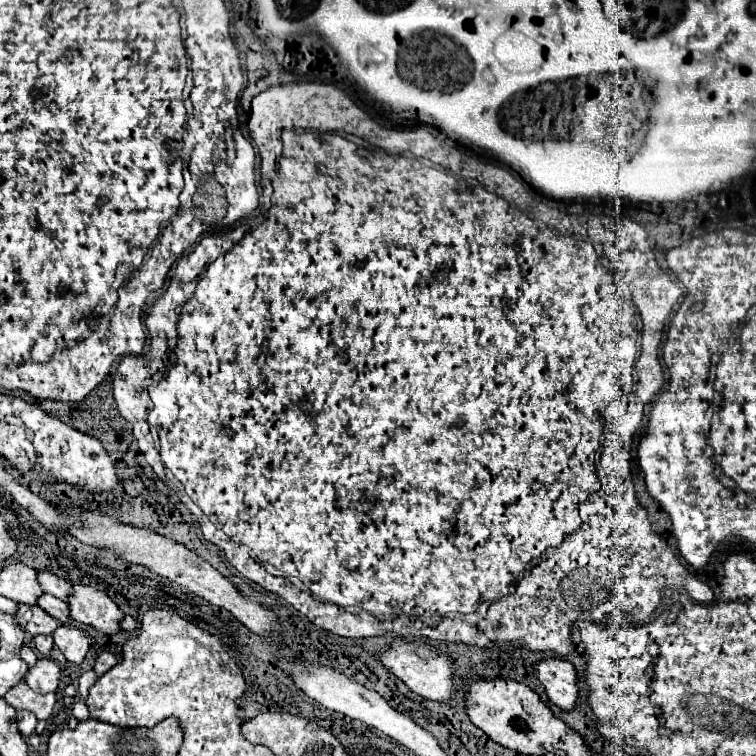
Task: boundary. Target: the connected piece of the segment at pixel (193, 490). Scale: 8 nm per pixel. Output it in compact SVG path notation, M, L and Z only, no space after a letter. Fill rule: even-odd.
M291 82L284 84L284 86L274 86L274 88L268 88L266 92L258 94L258 96L252 100L252 112L250 112L250 118L248 118L248 132L250 132L250 138L252 138L252 140L256 142L256 146L258 146L258 152L260 152L260 158L262 158L262 176L264 176L264 178L272 178L272 176L274 176L274 172L276 172L276 158L278 158L280 152L282 152L280 162L278 162L278 174L276 174L276 178L272 180L272 186L274 186L272 208L268 210L268 218L266 218L256 230L248 232L232 250L228 250L226 254L222 254L222 256L220 256L218 260L214 260L210 266L208 266L210 260L208 256L205 255L204 237L192 253L183 256L176 261L174 274L168 289L158 298L158 300L156 300L156 302L154 302L154 306L148 310L146 326L148 326L150 340L152 340L152 342L150 342L150 348L156 350L156 352L166 352L168 348L174 348L174 346L176 346L174 352L170 352L170 356L168 356L168 366L166 366L166 370L164 370L160 382L156 382L154 386L150 386L150 390L148 390L146 384L144 384L144 386L136 386L136 378L152 378L152 375L156 370L153 366L158 366L157 362L148 354L132 356L133 360L132 358L130 359L130 366L129 359L127 359L127 366L126 362L125 366L119 366L116 374L114 374L114 378L112 378L114 400L116 400L116 404L118 404L120 414L132 424L134 436L136 436L136 440L138 440L140 452L146 456L148 464L154 468L154 472L158 474L158 478L163 480L165 484L177 493L180 501L195 516L200 526L202 523L202 532L204 532L204 536L206 536L212 544L216 544L216 546L220 546L220 548L224 550L228 562L230 562L242 576L246 576L248 580L252 580L252 582L264 586L266 590L272 590L275 594L280 594L288 604L292 604L296 610L300 610L310 622L314 622L316 626L320 626L320 628L324 628L324 630L330 630L330 632L334 632L334 634L338 634L338 636L348 636L348 638L370 638L370 636L382 636L382 634L394 632L394 634L399 634L401 637L426 637L431 640L464 643L478 646L478 648L490 648L490 650L492 650L492 648L504 648L505 651L508 651L512 650L511 648L516 649L517 646L526 646L526 648L532 650L532 652L554 652L554 654L558 654L558 656L568 656L568 654L572 654L572 652L576 650L576 646L574 646L574 642L572 642L572 626L574 626L574 622L584 620L584 622L594 622L594 624L598 624L598 622L602 622L602 618L606 618L606 616L610 616L610 614L616 614L616 624L622 624L622 622L628 622L628 612L632 612L632 610L636 610L638 614L644 612L644 618L648 618L648 616L654 614L654 610L658 608L662 590L672 588L672 586L680 586L680 588L686 590L686 586L688 586L690 580L692 580L692 598L694 598L696 602L700 602L700 604L712 602L712 598L714 598L712 588L710 588L708 584L700 582L696 576L692 576L692 574L688 572L688 568L680 562L680 558L672 552L672 548L670 548L658 534L654 534L654 530L650 528L650 522L648 522L648 518L646 518L646 510L638 504L638 500L635 496L630 466L620 466L620 462L630 462L632 442L634 442L636 434L643 429L645 404L652 401L654 396L660 392L662 384L664 384L664 370L662 370L662 364L660 364L660 360L658 360L658 348L660 348L660 342L662 342L662 332L664 332L667 324L666 322L672 314L672 308L674 308L674 304L676 304L680 296L682 296L682 290L680 290L680 286L676 284L676 280L656 264L654 252L652 252L652 248L650 248L650 244L648 244L648 238L646 238L646 230L644 230L638 222L634 222L634 220L630 220L630 218L610 218L610 216L600 216L600 218L596 218L596 220L594 220L596 224L590 224L587 229L586 219L588 219L588 213L573 215L562 212L558 208L549 206L544 201L532 198L531 192L527 188L528 208L526 208L526 206L520 208L516 202L510 204L510 202L504 198L500 198L500 196L488 192L484 186L470 186L464 178L450 176L450 174L446 174L446 172L442 172L442 170L428 168L428 166L420 164L418 160L404 158L404 156L399 156L401 154L390 154L390 152L388 152L388 140L390 140L390 132L388 132L388 130L406 132L406 130L416 130L416 128L422 128L422 130L426 130L430 136L433 136L425 125L417 125L410 128L383 127L375 122L357 104L354 104L352 99L347 94L344 94L339 87L328 82ZM370 124L372 124L372 130L374 130L374 126L384 128L384 148L380 148L380 146L376 146L376 148L382 149L387 154L360 148L360 146L356 146L354 142L346 140L346 138L340 136L340 134L326 134L326 132L345 132L358 136L358 138L364 138L364 140L368 142ZM593 244L602 244L604 247L604 256L609 260L605 260L606 266L601 264L599 260L599 256L602 252L598 252L597 254ZM207 266L208 272L206 272L206 276L202 276L200 282L198 282L198 286L196 286L198 278L203 275ZM482 620L484 620L485 623L483 629L475 625L470 625L478 624L478 622L482 622Z

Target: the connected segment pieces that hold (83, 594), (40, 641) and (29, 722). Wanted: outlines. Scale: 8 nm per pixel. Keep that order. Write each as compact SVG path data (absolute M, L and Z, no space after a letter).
M86 584L72 586L72 594L68 596L68 608L70 616L76 622L90 624L108 636L120 630L118 622L124 616L124 612L110 600L106 592Z
M36 636L36 638L34 638L34 646L36 646L36 650L38 650L42 656L50 656L52 646L54 646L54 640L52 640L52 636Z
M22 710L22 712L18 712L18 730L20 730L20 734L24 736L24 738L28 738L28 736L32 736L34 734L34 730L36 730L36 716L32 714L32 712L28 712L28 710Z

